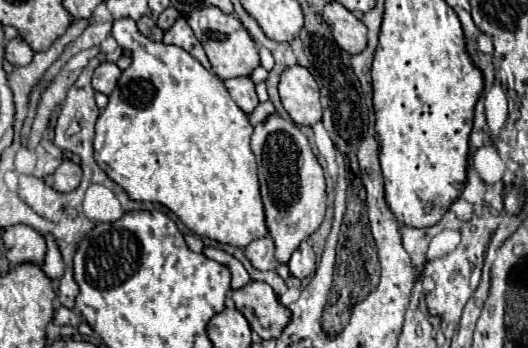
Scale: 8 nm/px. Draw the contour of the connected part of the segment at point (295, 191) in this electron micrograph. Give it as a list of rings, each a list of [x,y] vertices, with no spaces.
[[[279,115],[255,125],[251,151],[257,157],[261,199],[265,205],[267,231],[275,243],[275,259],[277,263],[287,263],[295,247],[299,247],[323,223],[327,201],[323,169],[299,127],[295,123],[287,123]]]

